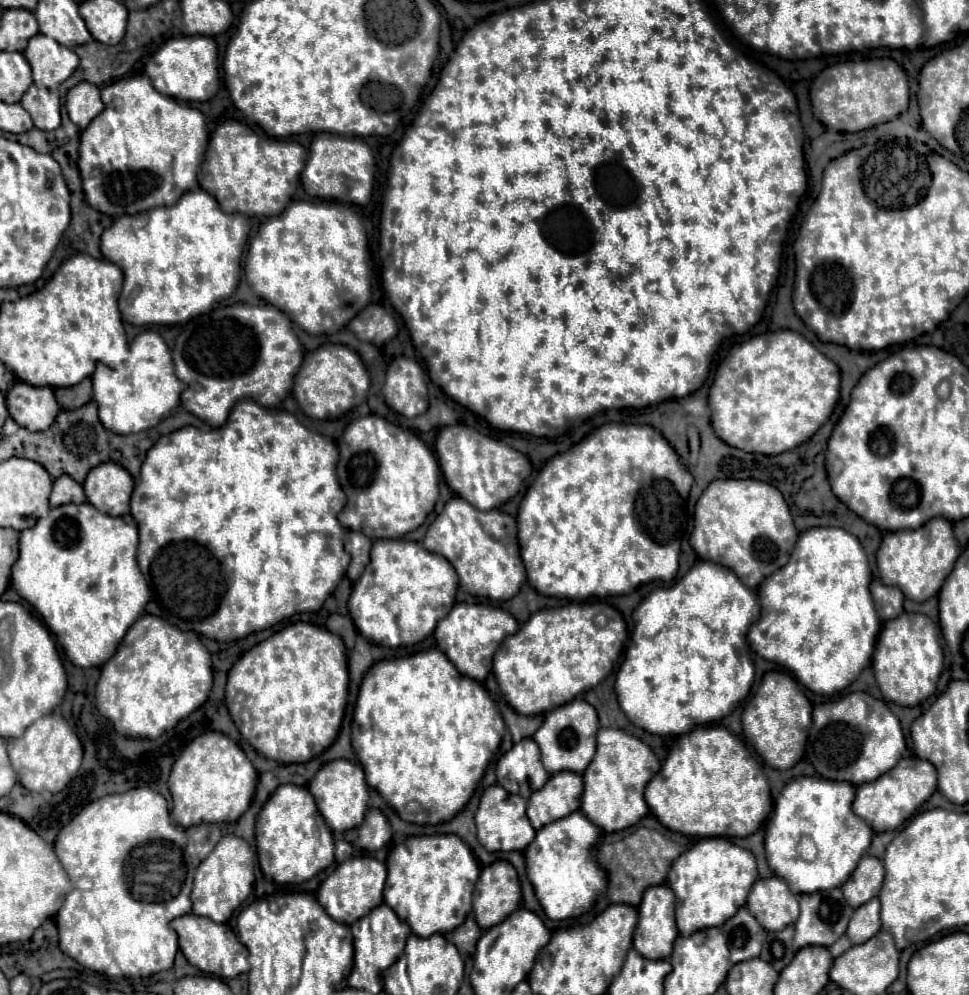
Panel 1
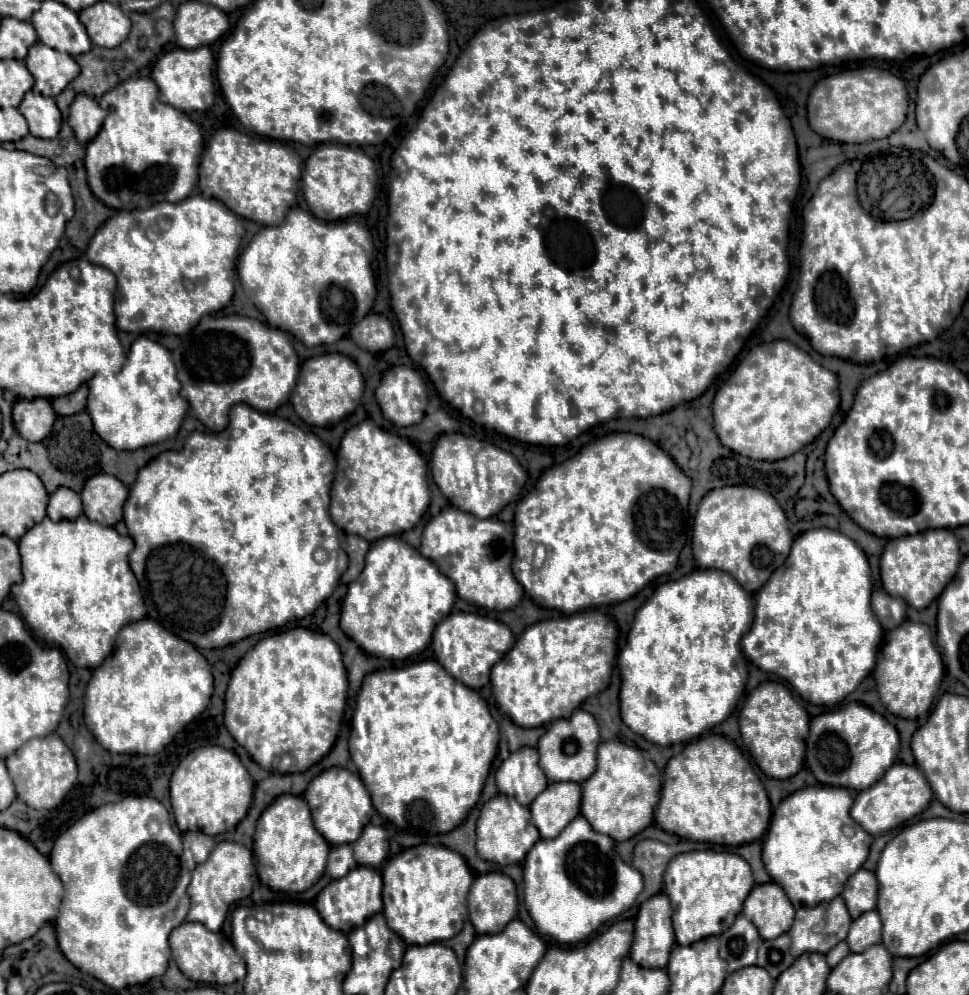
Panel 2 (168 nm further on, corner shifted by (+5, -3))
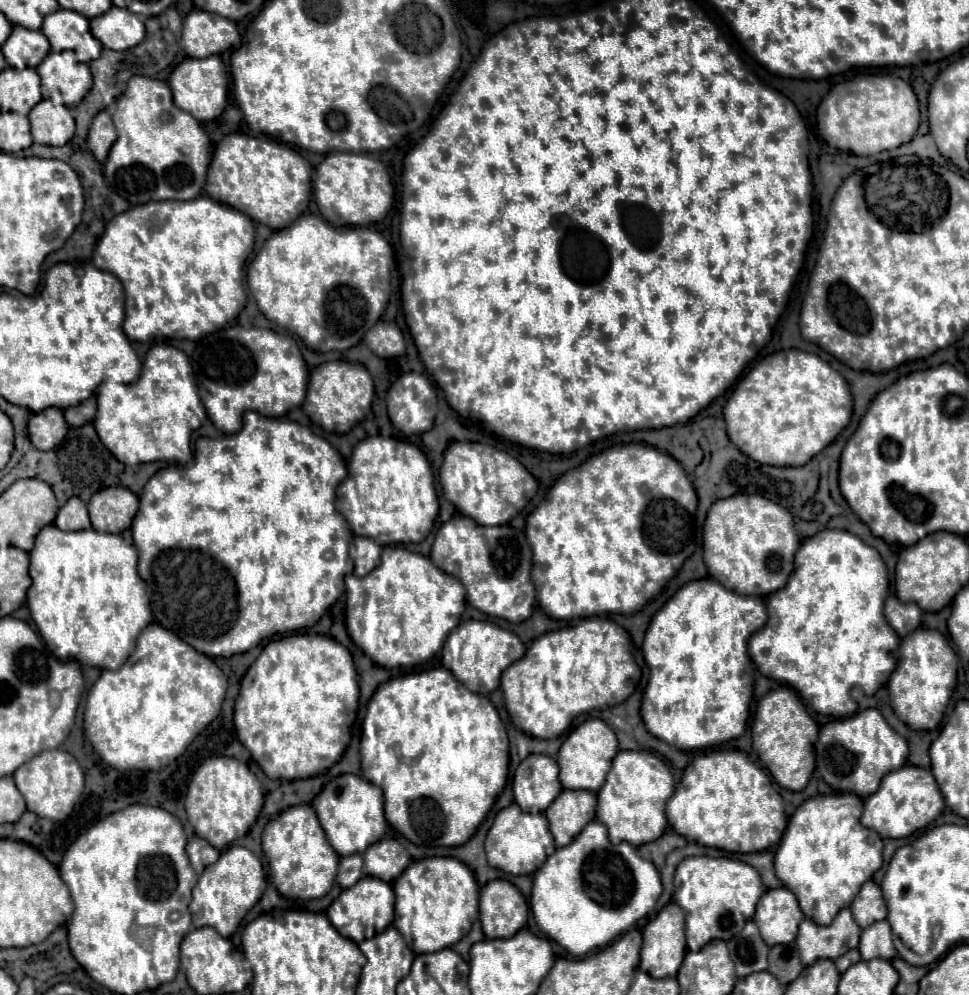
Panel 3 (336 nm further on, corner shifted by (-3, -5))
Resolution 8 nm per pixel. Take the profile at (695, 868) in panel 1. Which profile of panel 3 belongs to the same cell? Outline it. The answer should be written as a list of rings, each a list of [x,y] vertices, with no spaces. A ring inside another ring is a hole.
[[[686,857],[674,873],[674,901],[686,915],[686,943],[690,951],[698,951],[712,939],[732,939],[748,919],[752,919],[756,903],[764,893],[758,871],[728,857]]]

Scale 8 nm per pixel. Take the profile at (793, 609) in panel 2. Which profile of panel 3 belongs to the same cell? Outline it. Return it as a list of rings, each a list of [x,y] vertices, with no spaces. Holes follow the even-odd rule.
[[[824,529],[802,541],[788,583],[766,599],[768,623],[748,641],[750,657],[762,675],[788,683],[814,711],[848,717],[858,709],[852,695],[854,689],[874,695],[888,681],[892,667],[896,667],[894,653],[900,637],[888,627],[882,615],[886,593],[888,573],[878,551],[844,529]]]

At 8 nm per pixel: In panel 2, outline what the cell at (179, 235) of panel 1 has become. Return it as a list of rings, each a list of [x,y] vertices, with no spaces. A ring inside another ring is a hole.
[[[190,195],[188,199],[178,201],[178,203],[162,201],[160,205],[154,205],[150,209],[146,209],[146,211],[132,211],[132,213],[118,211],[116,215],[112,215],[96,231],[96,235],[92,237],[92,241],[88,245],[86,257],[94,265],[110,269],[116,275],[116,279],[118,279],[118,291],[116,291],[116,303],[114,303],[114,313],[116,313],[116,325],[118,325],[118,329],[128,331],[128,333],[154,331],[154,333],[162,333],[162,335],[186,335],[192,327],[196,327],[196,323],[204,315],[214,315],[214,313],[222,311],[230,303],[230,299],[234,295],[234,269],[236,269],[236,255],[238,255],[238,247],[240,247],[242,235],[244,235],[244,219],[240,215],[232,213],[222,201],[208,199],[208,197],[202,197],[202,195]]]

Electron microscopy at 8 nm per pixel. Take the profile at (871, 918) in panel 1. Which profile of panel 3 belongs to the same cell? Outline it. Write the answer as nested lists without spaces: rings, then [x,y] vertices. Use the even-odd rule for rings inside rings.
[[[878,921],[866,927],[860,935],[858,949],[860,949],[862,959],[874,959],[874,957],[894,959],[896,949],[892,945],[892,929],[888,921]]]

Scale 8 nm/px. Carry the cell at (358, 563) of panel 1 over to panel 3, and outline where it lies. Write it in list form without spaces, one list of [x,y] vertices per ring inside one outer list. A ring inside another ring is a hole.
[[[354,537],[352,545],[350,545],[350,557],[354,561],[354,575],[358,577],[364,577],[368,575],[380,561],[380,553],[382,553],[382,547],[368,539],[368,537]]]

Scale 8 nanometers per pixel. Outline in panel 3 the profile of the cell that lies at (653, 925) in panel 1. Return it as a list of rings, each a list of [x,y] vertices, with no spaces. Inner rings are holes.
[[[668,903],[658,911],[656,919],[644,927],[640,969],[656,979],[676,977],[684,953],[684,911],[676,903]]]

